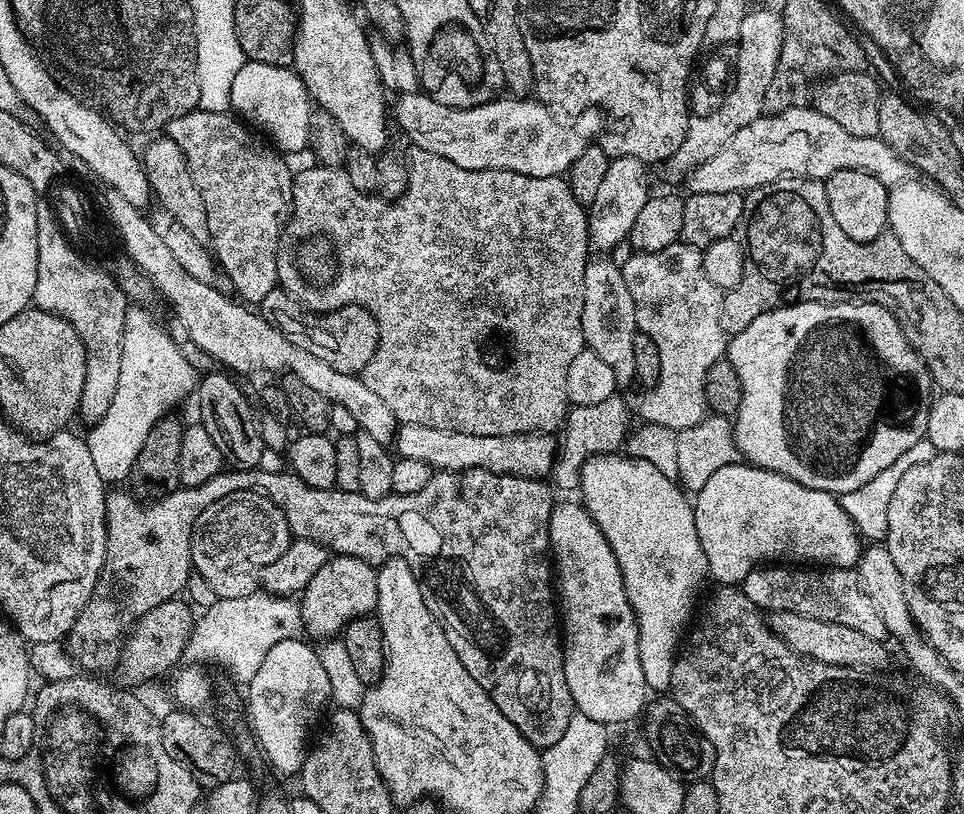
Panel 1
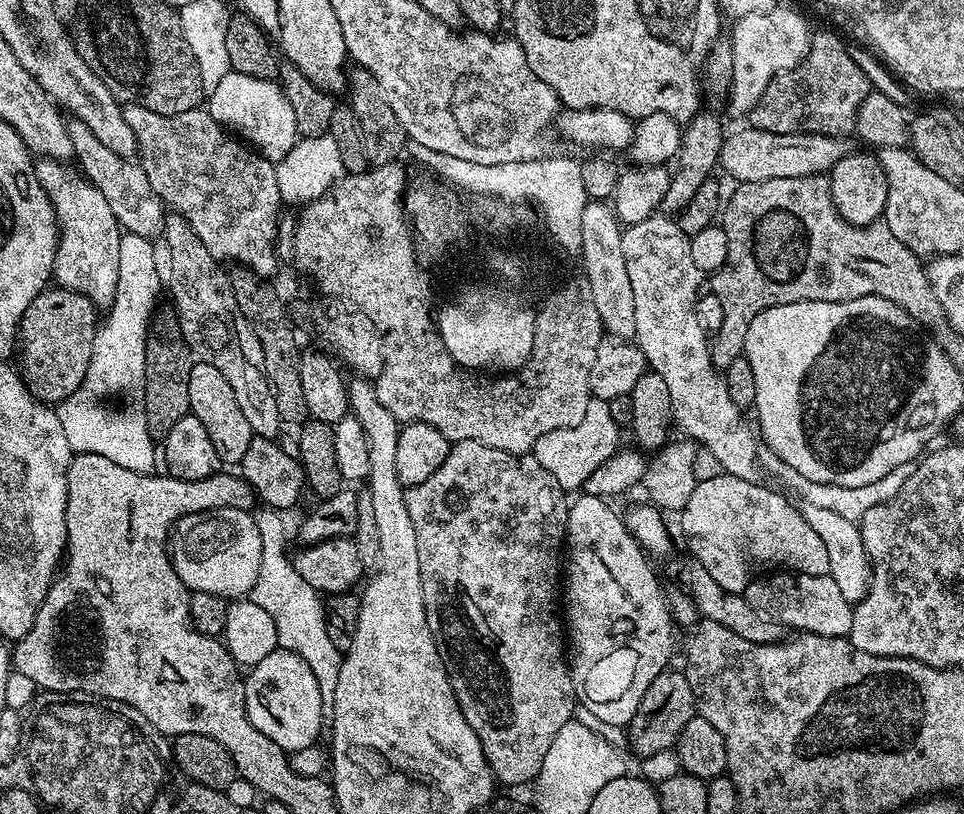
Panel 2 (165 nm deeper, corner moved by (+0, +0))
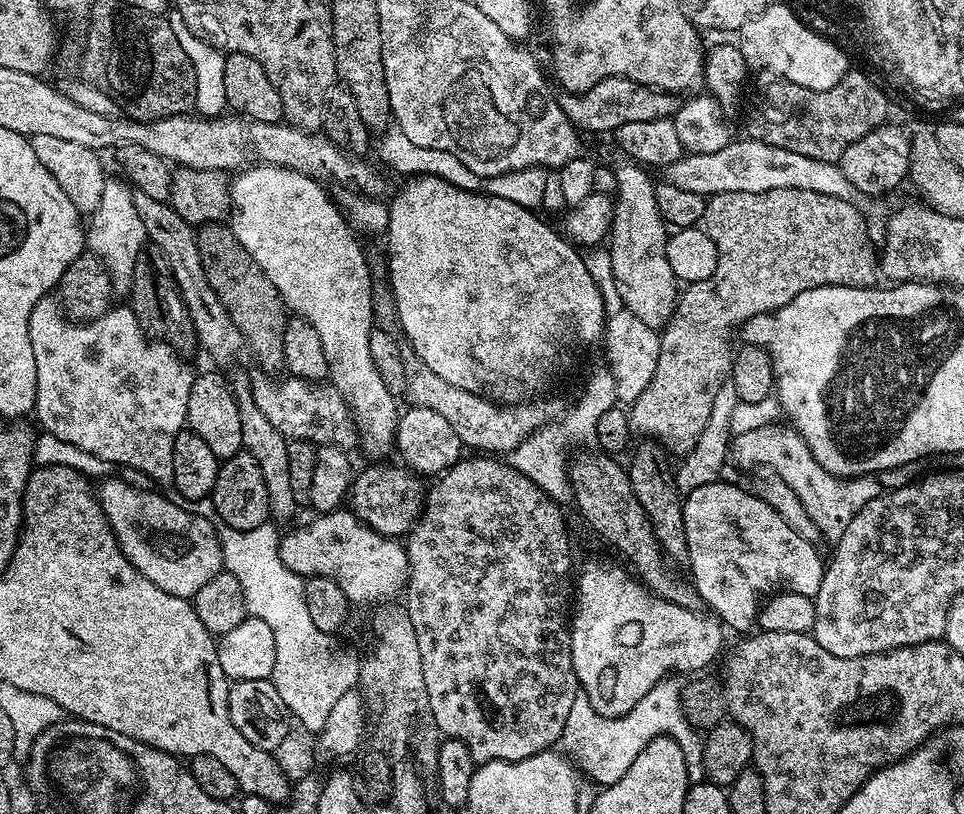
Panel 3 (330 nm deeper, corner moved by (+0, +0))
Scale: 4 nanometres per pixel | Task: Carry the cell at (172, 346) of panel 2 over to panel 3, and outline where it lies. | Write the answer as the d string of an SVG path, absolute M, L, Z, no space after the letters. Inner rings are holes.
M145 246L138 254L138 262L134 262L130 299L134 318L138 318L138 326L151 339L170 346L181 358L192 358L192 355L198 352L190 310L186 310L186 302L180 296L180 287L170 270L170 262L166 262L166 254L162 254L162 250L155 246Z

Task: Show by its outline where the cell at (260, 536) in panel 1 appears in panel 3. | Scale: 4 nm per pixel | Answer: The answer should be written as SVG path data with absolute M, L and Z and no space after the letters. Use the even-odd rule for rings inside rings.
M112 479L99 481L98 499L126 559L146 578L150 578L154 586L166 590L166 594L195 597L196 592L224 568L218 528L206 517L187 512L184 509L187 507L175 499L167 500L156 492L143 492L124 480Z

